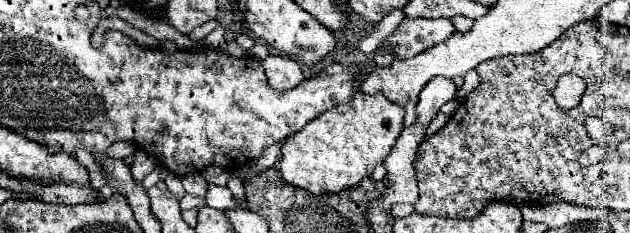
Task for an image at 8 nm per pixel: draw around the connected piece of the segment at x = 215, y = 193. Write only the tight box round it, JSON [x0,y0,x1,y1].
[206,183,246,209]

